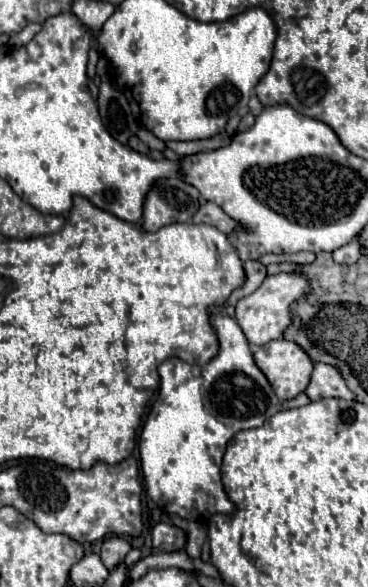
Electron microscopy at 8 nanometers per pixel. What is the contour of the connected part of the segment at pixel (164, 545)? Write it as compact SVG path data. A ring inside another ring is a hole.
M159 522L153 528L153 548L159 552L175 552L185 546L185 532L173 524Z

